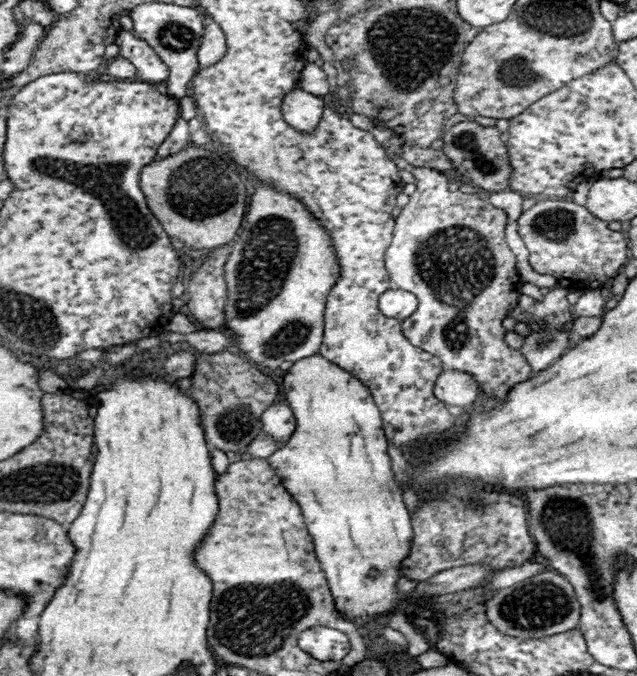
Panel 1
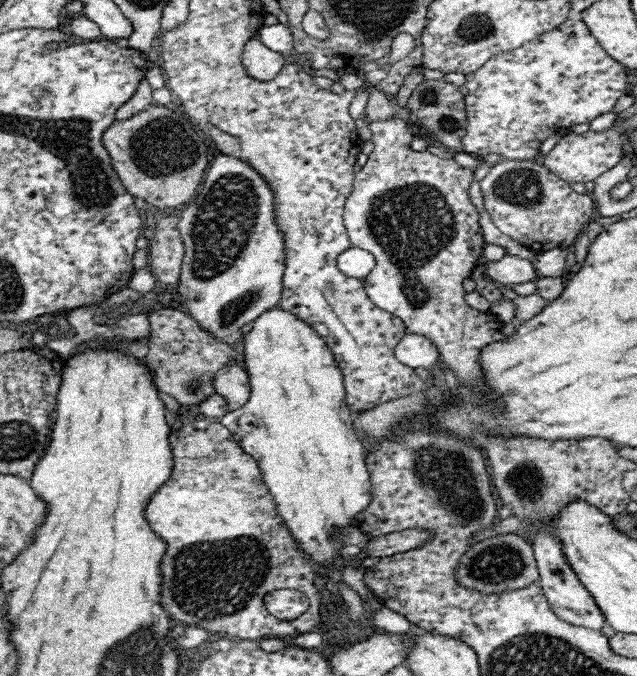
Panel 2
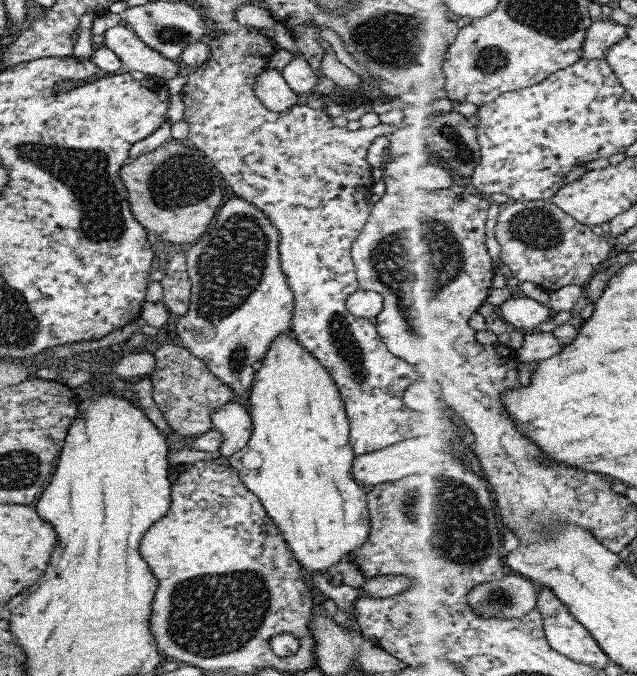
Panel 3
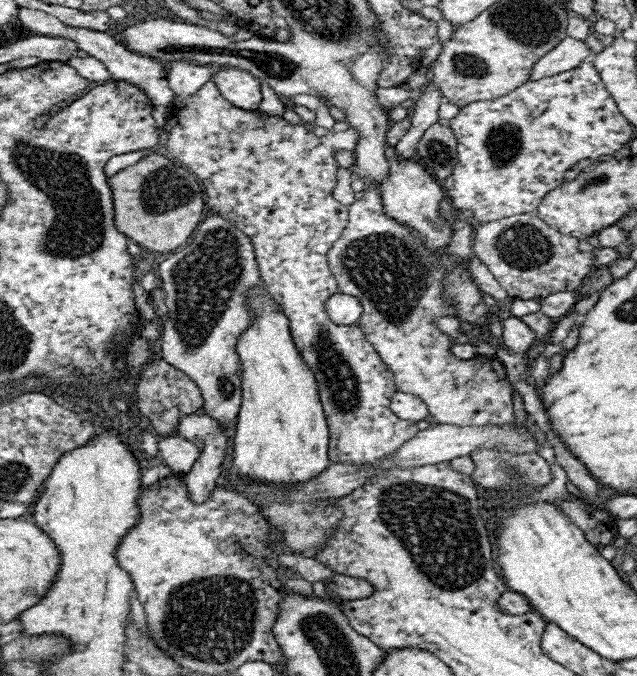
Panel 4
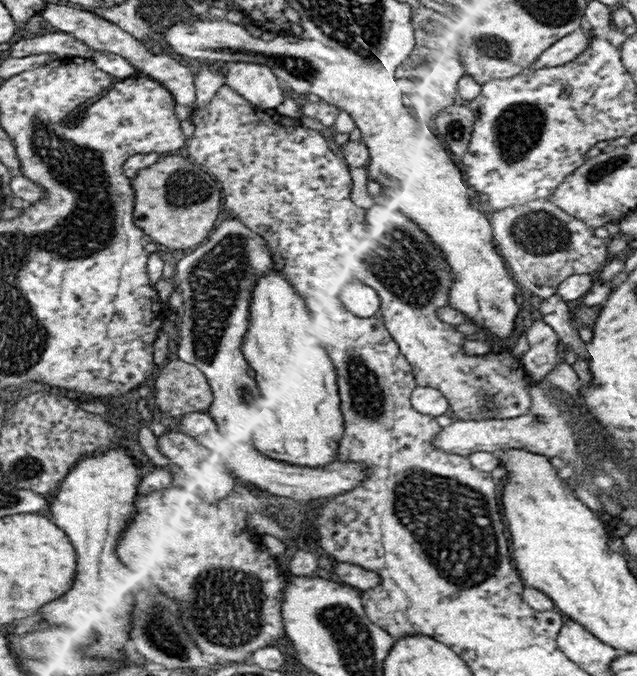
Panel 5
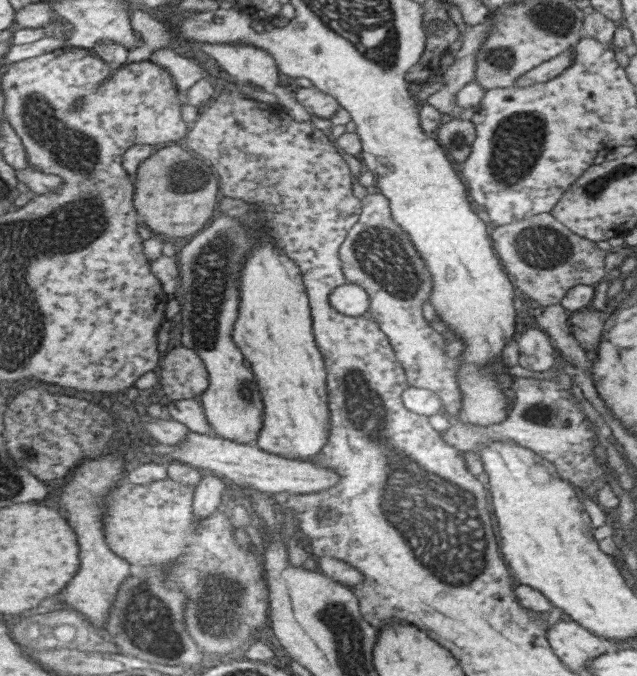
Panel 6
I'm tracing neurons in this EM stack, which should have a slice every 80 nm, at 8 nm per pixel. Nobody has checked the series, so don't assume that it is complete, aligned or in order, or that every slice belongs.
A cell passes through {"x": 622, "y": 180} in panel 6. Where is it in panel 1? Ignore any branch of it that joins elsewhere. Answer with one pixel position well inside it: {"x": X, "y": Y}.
{"x": 611, "y": 199}

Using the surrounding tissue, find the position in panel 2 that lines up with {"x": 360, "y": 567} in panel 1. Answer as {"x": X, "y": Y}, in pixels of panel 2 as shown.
{"x": 321, "y": 525}

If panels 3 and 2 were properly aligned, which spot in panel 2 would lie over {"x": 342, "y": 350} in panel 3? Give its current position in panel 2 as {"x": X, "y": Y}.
{"x": 332, "y": 310}

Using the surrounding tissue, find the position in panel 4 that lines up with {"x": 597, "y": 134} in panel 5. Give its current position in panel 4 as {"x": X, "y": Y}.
{"x": 579, "y": 150}

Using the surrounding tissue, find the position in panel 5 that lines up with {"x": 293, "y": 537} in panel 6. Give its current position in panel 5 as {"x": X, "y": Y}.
{"x": 300, "y": 539}

